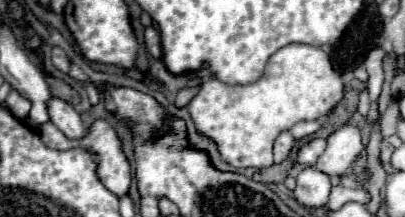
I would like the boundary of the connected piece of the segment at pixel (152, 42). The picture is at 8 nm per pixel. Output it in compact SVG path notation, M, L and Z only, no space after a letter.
M145 28L145 46L147 52L155 58L161 56L161 42L159 42L159 32L155 28Z

